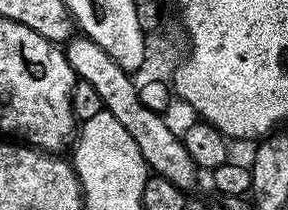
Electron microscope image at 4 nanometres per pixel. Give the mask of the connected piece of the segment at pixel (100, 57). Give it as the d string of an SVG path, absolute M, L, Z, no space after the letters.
M85 37L71 38L65 44L64 50L68 65L75 76L88 81L88 85L96 88L104 110L112 113L112 117L116 117L116 121L120 121L120 125L124 125L124 129L132 133L132 141L136 141L147 168L153 174L172 181L181 191L193 192L194 182L197 181L198 175L200 176L200 168L194 164L192 157L188 157L188 149L184 149L179 132L174 132L162 120L165 118L159 112L148 109L148 105L140 101L139 84L130 80L133 79L131 72L120 69L120 65L116 65L116 61L112 61L112 57L108 57L108 53L104 53L104 49L96 45L96 41Z

